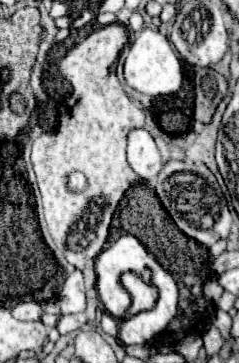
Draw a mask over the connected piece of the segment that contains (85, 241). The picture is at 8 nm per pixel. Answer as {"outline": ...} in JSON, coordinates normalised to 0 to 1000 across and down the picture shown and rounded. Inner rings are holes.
{"outline":[[[460,66],[310,121],[276,154],[234,171],[243,198],[301,231],[301,259],[276,264],[251,292],[234,358],[159,375],[126,430],[176,534],[201,634],[234,678],[276,683],[276,716],[351,755],[368,821],[351,865],[368,882],[393,876],[410,843],[410,810],[393,793],[402,705],[452,656],[452,628],[494,556],[519,529],[577,501],[577,485],[527,441],[527,375],[552,353],[603,353],[603,309],[527,264],[494,215],[460,204],[460,187],[485,176],[494,149],[527,121],[527,77],[510,66]],[[301,474],[343,474],[360,485],[360,523],[310,529],[285,518],[285,479]]]}

